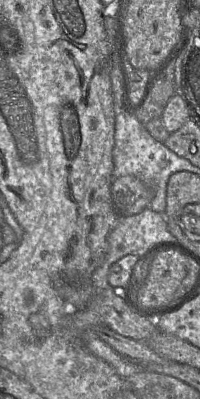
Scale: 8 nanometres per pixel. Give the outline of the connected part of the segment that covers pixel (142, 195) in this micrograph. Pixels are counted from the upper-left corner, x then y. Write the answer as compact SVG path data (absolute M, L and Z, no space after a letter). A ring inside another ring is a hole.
M132 175L113 179L111 196L120 217L132 216L150 206L153 191Z

